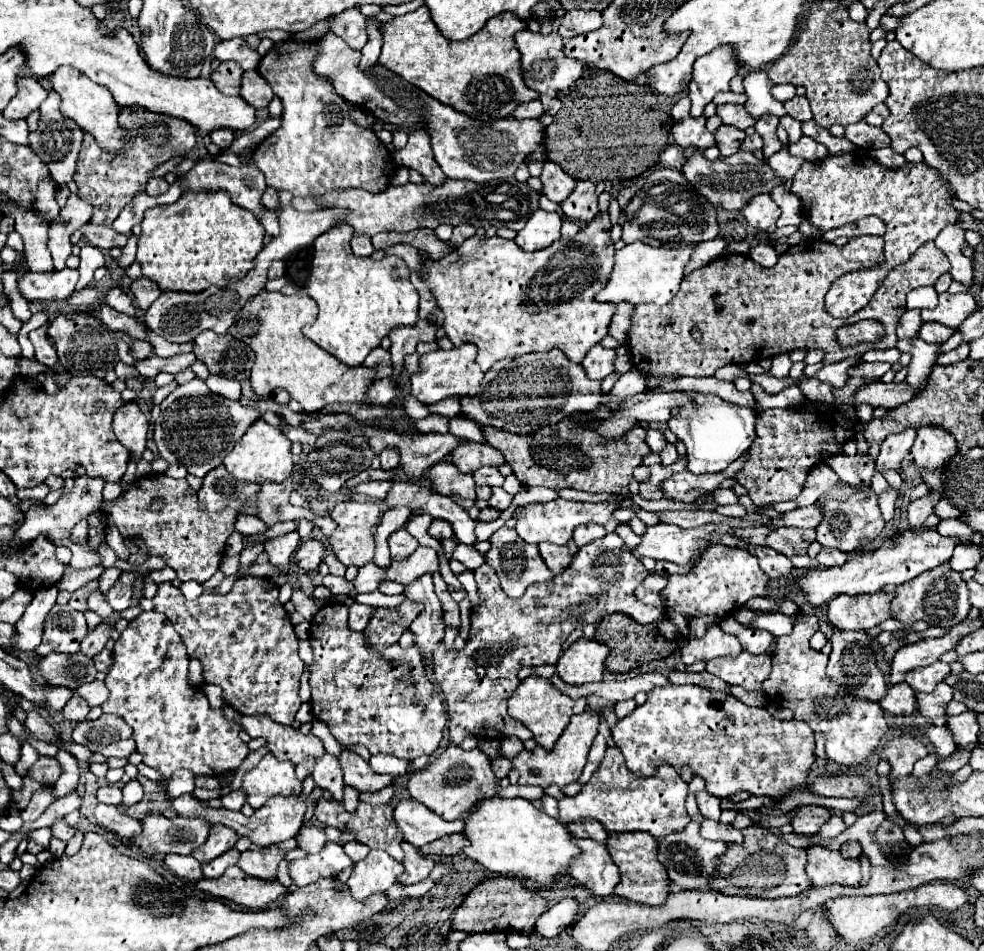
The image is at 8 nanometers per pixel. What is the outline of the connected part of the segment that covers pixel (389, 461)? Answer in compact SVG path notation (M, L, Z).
M384 450L380 454L380 462L382 462L382 470L398 468L398 454L396 454L396 450Z

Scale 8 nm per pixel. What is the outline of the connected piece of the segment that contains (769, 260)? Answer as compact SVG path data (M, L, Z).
M760 242L760 244L752 246L752 250L750 250L748 256L750 256L756 264L768 266L768 268L778 262L778 254L776 254L776 250L774 250L774 246L772 246L770 242Z

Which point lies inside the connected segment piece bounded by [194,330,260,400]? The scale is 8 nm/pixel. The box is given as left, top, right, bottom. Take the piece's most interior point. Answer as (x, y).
(226, 356)

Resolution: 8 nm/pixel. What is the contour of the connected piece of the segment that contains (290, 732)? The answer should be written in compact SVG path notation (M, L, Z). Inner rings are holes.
M240 716L240 726L252 738L264 738L270 752L278 760L288 760L298 766L304 758L318 760L326 754L322 740L316 736L304 736L300 730L292 726L278 726L266 716Z

